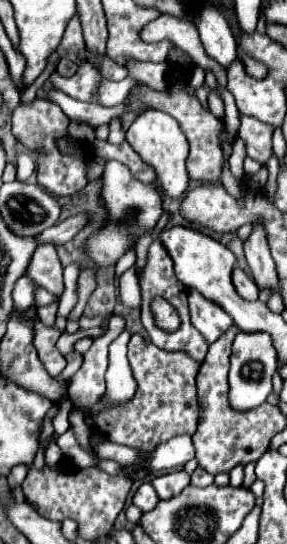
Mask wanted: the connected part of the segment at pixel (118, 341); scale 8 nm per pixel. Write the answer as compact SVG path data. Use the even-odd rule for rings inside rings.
M124 329L112 343L110 343L110 365L106 371L106 393L98 403L118 403L118 401L128 401L132 393L136 391L136 383L126 359L126 343L130 341L130 331Z

